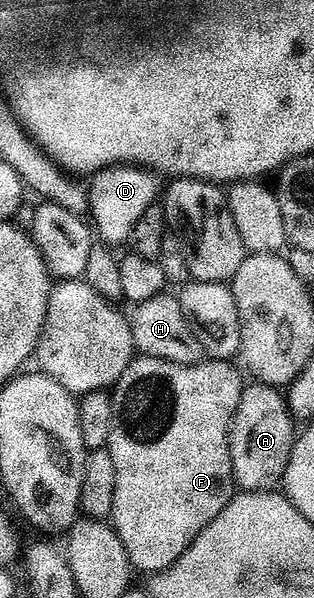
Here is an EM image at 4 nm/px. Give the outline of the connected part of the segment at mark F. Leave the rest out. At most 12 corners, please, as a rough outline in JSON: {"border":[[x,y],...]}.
{"border":[[136,357],[110,523],[170,569],[237,494],[228,361]]}

